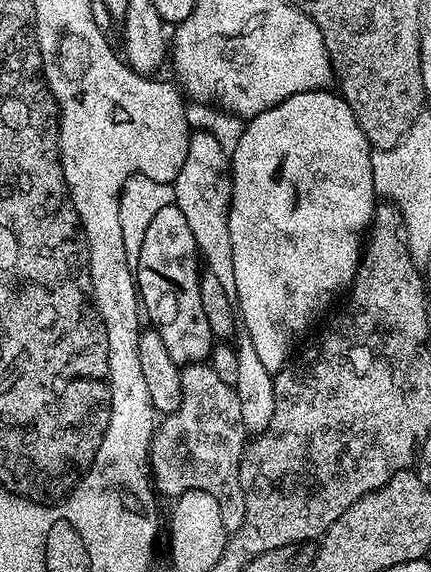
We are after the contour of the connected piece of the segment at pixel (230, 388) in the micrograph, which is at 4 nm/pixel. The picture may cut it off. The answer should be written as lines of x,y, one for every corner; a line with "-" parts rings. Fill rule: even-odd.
194,363
181,371
181,402
175,412
168,414
165,421
156,426
153,435
153,446
149,448
151,480
156,492
162,498
176,499
187,491
198,489
207,491
207,495
215,495
215,503
219,503
219,511
223,511
223,527
226,534
231,535
243,527
245,500
243,487
239,483
239,467
241,456
245,454
247,434
243,423
243,414
239,412
237,390
233,385
223,383
215,375
209,363

